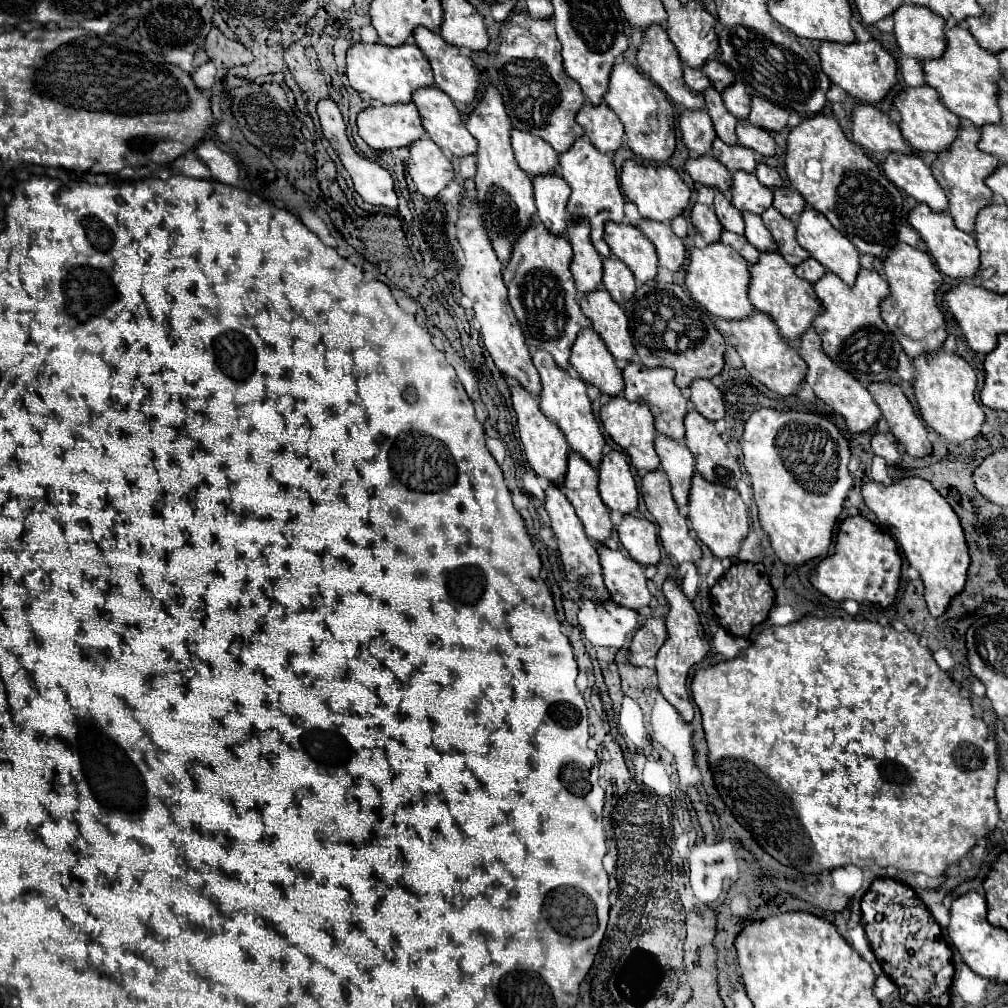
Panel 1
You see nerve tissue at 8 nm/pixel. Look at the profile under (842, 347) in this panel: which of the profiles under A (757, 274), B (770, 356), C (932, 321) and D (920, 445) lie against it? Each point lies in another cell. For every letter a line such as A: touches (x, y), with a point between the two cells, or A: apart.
A: touches (821, 304)
B: apart
C: touches (882, 316)
D: touches (879, 382)

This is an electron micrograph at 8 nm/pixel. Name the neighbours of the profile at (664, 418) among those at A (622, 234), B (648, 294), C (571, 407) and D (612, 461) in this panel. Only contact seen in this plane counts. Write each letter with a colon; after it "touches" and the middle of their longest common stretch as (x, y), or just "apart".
A: apart
B: touches (665, 367)
C: apart
D: apart

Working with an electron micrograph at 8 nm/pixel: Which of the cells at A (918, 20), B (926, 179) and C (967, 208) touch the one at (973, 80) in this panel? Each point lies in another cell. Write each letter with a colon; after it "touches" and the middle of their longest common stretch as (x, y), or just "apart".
A: touches (944, 50)
B: apart
C: touches (972, 124)

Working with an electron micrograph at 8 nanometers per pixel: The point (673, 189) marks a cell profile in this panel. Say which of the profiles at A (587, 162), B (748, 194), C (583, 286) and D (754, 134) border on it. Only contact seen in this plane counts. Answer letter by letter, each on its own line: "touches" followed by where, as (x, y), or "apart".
A: touches (621, 188)
B: apart
C: apart
D: apart

